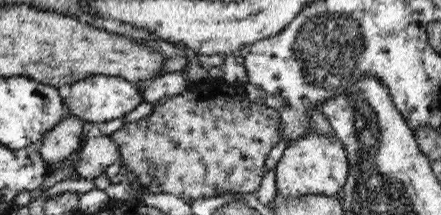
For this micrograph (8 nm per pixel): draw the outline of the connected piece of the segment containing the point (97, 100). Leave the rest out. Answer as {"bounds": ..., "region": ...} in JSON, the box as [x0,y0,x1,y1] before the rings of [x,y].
{"bounds":[63,75,143,123],"region":[[[95,75],[72,82],[69,86],[68,95],[63,97],[64,106],[68,109],[68,115],[81,119],[84,123],[102,123],[102,121],[122,117],[143,102],[141,90],[136,88],[136,83],[121,77]]]}

